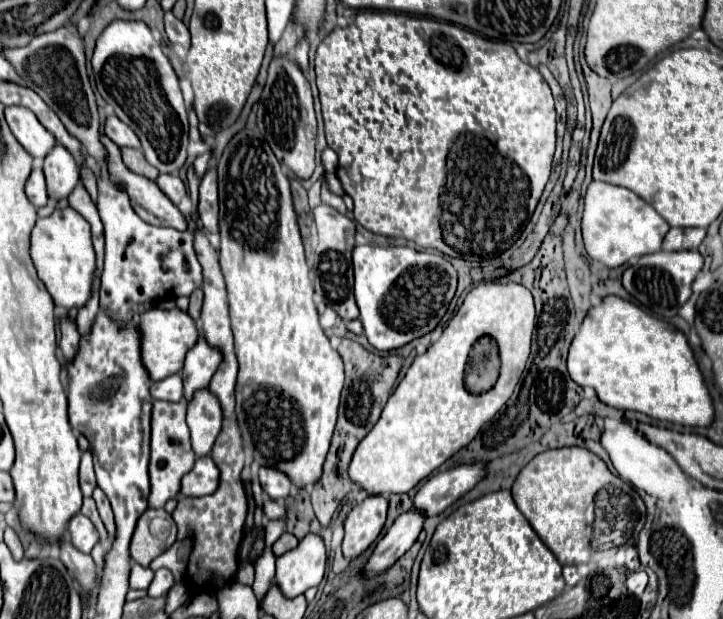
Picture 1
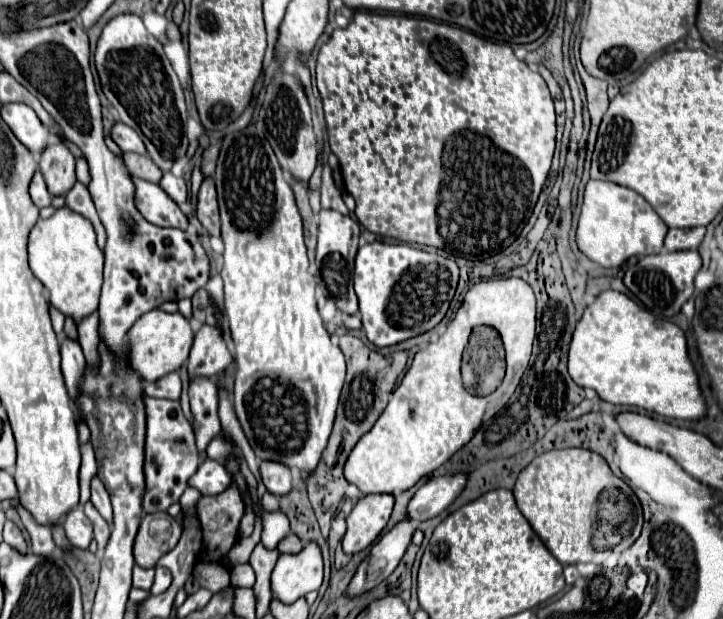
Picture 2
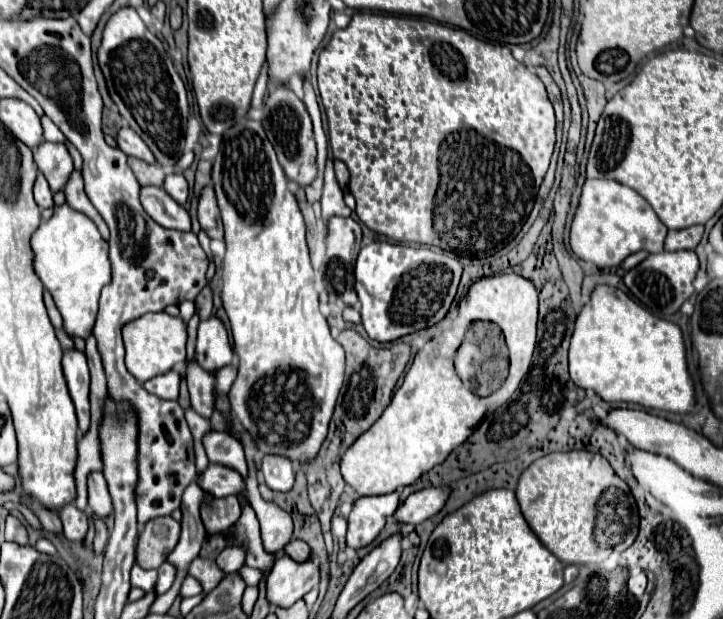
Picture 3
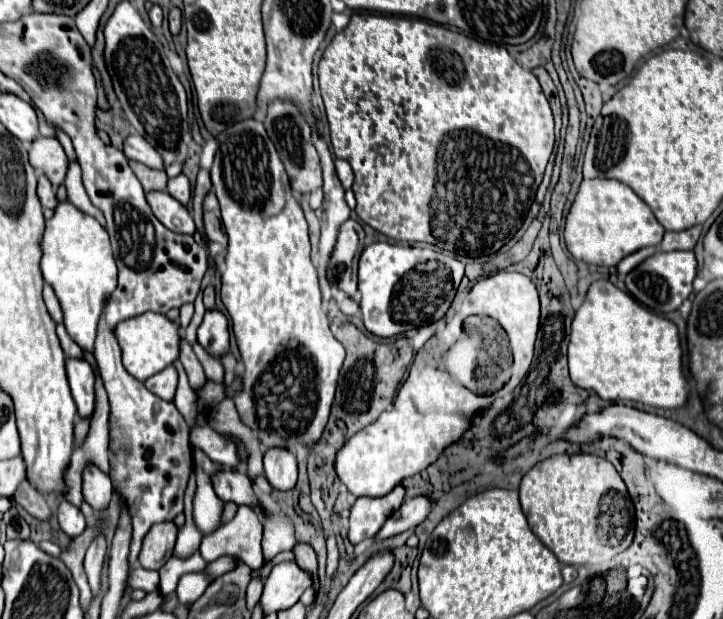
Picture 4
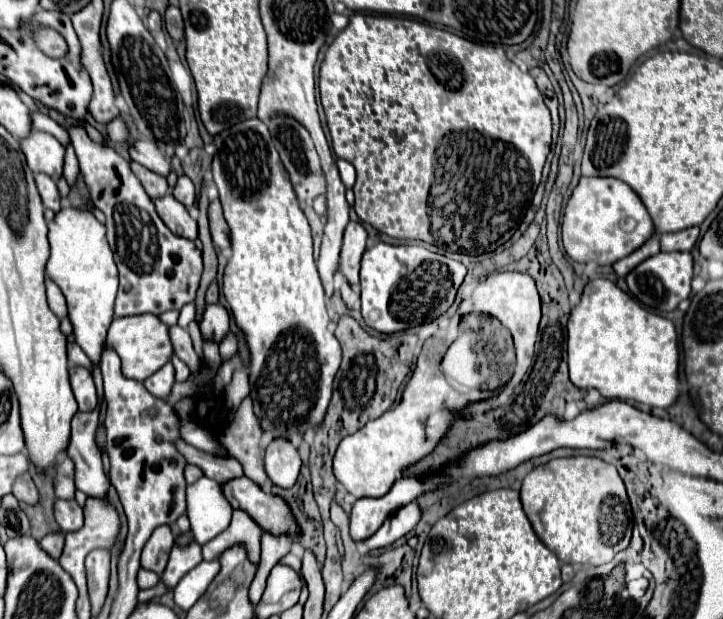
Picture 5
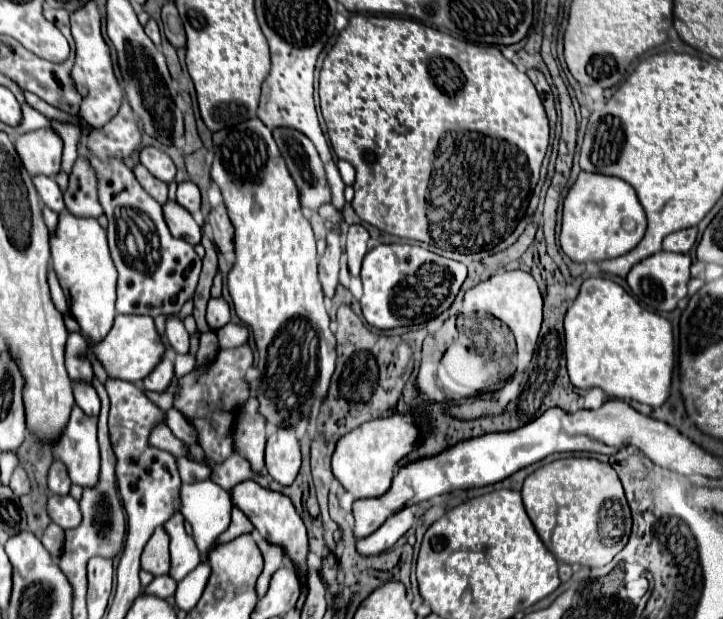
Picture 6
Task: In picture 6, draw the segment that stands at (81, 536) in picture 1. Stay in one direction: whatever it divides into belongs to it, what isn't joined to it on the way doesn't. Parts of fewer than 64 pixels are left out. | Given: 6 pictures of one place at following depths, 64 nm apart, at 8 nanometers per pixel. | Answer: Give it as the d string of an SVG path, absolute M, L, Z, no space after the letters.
M50 494L48 496L48 504L46 504L48 516L52 518L54 524L58 524L60 528L68 530L80 524L80 508L78 502L66 494L66 496L58 496L58 494Z

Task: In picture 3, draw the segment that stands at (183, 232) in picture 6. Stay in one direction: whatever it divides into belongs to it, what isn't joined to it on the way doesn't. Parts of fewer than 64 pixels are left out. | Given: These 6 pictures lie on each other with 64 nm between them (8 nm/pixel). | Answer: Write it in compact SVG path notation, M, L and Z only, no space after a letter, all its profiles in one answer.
M142 188L140 200L144 204L144 210L164 228L190 232L192 230L192 218L188 210L176 200L172 200L162 188Z

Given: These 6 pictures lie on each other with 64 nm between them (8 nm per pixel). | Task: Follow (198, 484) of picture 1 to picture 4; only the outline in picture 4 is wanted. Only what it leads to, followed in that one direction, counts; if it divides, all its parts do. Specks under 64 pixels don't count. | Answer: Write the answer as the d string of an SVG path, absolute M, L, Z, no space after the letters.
M238 470L218 472L216 476L212 476L212 484L216 484L216 494L220 496L220 500L234 502L236 506L250 506L256 512L262 510L262 502L254 492L252 480L246 474Z

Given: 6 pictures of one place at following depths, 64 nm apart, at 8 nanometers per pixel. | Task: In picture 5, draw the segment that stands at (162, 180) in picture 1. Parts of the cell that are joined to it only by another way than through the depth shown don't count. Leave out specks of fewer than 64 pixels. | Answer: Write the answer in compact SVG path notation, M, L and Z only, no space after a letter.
M180 176L178 182L176 182L176 188L174 188L174 198L178 202L182 202L186 208L192 208L196 206L196 188L192 184L192 180L188 176Z

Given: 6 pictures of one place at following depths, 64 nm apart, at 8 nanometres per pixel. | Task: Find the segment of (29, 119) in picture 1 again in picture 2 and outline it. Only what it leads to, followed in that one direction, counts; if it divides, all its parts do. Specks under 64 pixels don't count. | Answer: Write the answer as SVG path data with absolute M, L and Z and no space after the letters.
M20 102L2 104L2 120L10 126L14 136L32 154L40 154L50 142L48 128L40 124L40 118L36 116L36 112L26 104L20 104Z

